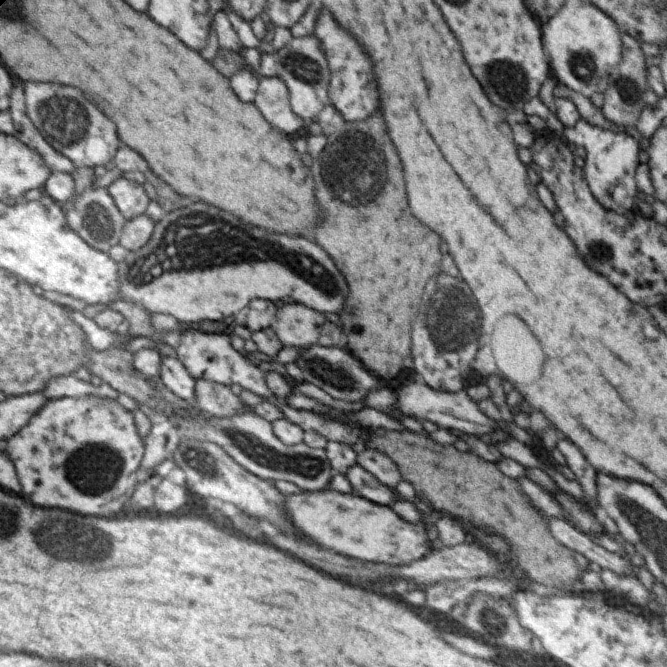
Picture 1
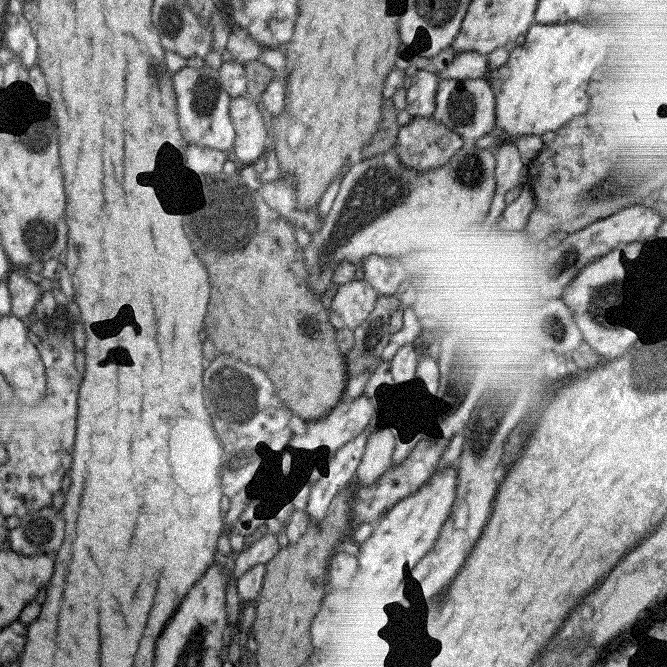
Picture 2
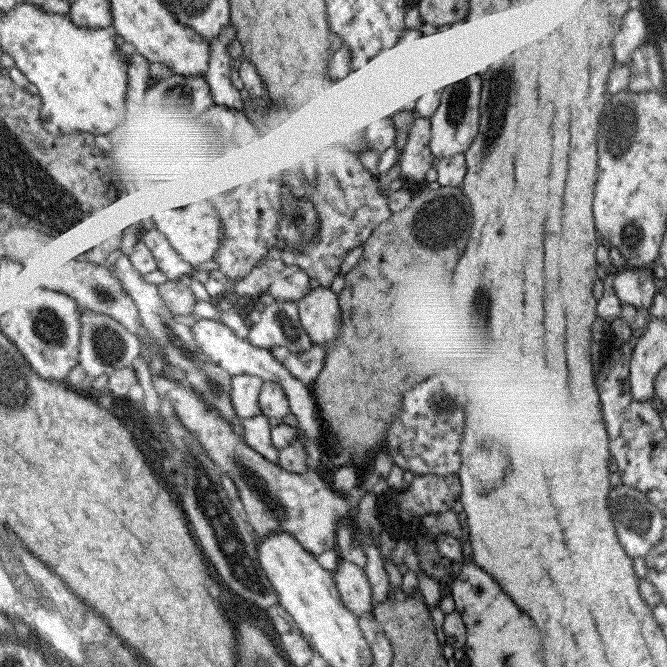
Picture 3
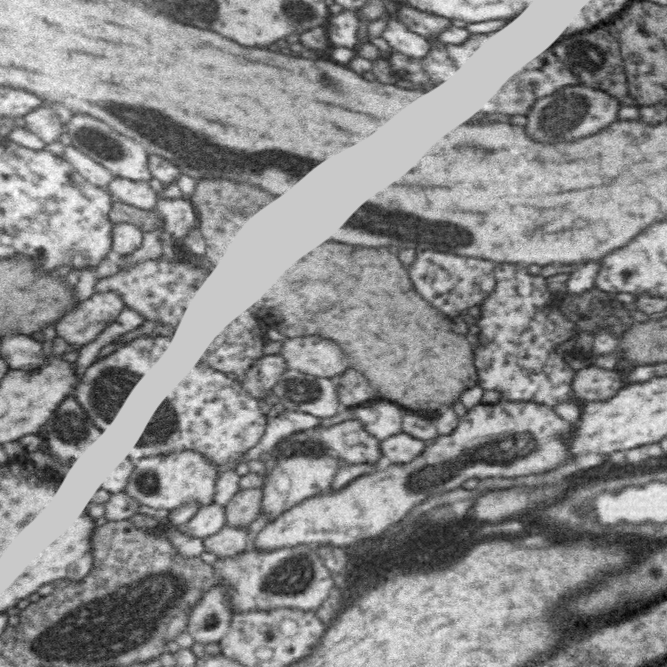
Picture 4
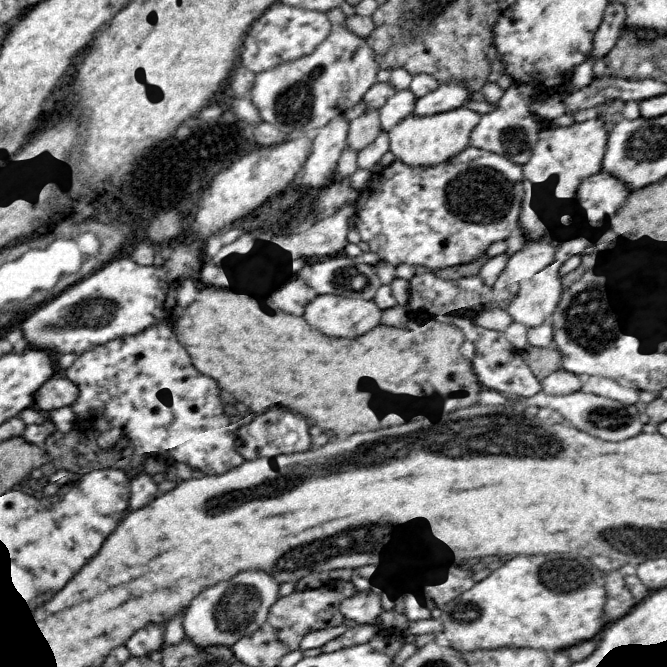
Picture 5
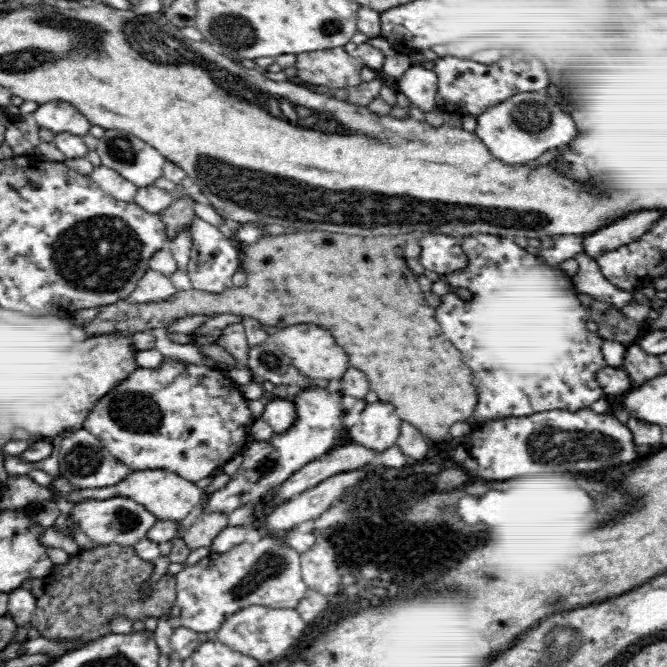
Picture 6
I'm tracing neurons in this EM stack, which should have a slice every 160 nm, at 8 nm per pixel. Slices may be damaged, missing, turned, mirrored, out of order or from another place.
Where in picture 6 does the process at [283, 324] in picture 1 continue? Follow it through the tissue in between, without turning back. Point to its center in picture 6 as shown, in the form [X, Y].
[312, 349]

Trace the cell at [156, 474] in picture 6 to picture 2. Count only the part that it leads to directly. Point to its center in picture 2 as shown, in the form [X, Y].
[383, 208]

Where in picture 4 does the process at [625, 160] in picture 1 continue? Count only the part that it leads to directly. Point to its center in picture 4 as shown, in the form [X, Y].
[410, 44]

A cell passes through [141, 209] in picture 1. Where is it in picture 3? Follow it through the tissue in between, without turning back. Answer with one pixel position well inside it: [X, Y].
[218, 76]

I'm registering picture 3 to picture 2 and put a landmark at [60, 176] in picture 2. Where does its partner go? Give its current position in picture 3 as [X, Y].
[598, 165]

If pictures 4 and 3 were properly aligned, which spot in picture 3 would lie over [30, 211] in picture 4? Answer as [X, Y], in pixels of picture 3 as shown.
[359, 6]

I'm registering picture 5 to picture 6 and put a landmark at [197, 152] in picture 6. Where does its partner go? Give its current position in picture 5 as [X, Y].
[538, 449]

